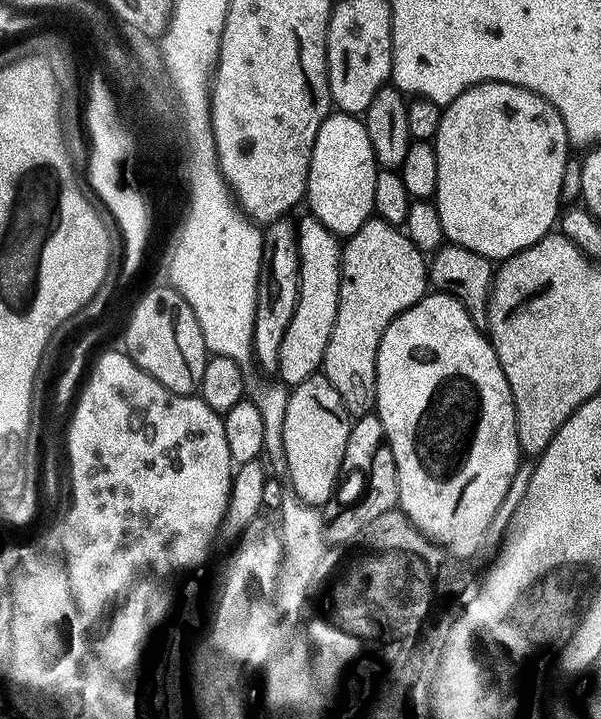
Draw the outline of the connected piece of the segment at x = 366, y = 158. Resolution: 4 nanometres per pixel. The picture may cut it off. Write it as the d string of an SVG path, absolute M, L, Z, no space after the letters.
M339 110L328 115L314 139L313 154L310 158L306 204L309 204L311 215L322 222L338 238L352 236L366 221L373 219L375 206L374 190L378 173L375 152L371 146L365 121L359 115L348 115Z

